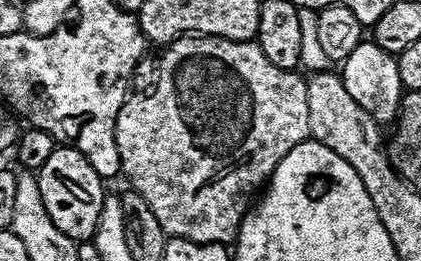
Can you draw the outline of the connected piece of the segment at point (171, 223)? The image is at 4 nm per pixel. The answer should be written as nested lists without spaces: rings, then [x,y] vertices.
[[[185,33],[174,39],[162,51],[165,52],[161,55],[161,68],[157,71],[157,84],[154,85],[153,92],[142,103],[130,98],[117,114],[115,141],[119,149],[121,175],[129,182],[128,186],[137,191],[139,197],[147,201],[147,205],[151,205],[151,213],[155,213],[155,221],[159,221],[166,236],[196,243],[232,244],[236,240],[237,231],[241,228],[245,212],[249,210],[258,192],[268,184],[269,177],[279,165],[279,161],[283,161],[283,157],[287,157],[287,153],[291,153],[295,145],[310,138],[306,76],[297,75],[296,70],[288,71],[279,69],[279,65],[271,65],[271,61],[263,57],[263,49],[255,41],[231,41],[214,35]]]

